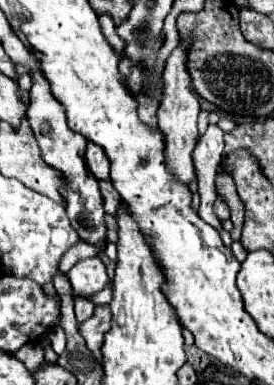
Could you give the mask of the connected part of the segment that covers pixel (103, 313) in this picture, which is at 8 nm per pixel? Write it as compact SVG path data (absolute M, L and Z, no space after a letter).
M98 306L94 310L94 316L88 318L86 322L82 322L78 328L80 328L82 338L86 340L88 350L100 360L100 344L104 342L104 334L110 328L110 308Z

